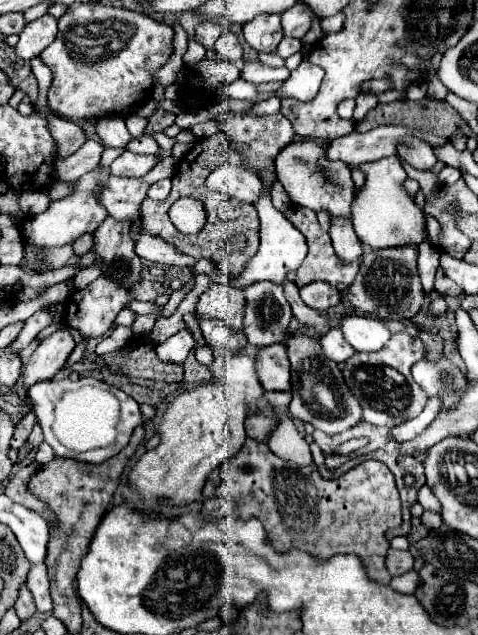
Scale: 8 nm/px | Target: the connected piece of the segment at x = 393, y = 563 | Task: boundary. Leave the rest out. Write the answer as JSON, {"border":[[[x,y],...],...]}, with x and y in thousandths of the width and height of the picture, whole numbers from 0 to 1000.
{"border":[[[814,866],[805,891],[818,907],[847,904],[847,901],[864,898],[864,876],[856,866]]]}

